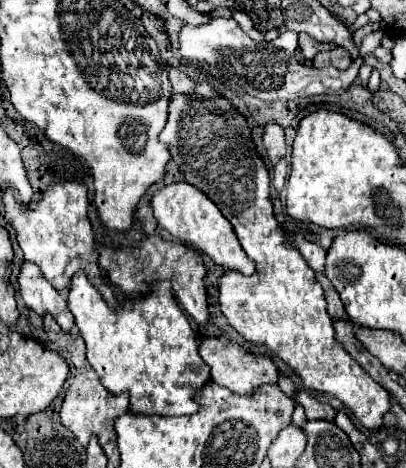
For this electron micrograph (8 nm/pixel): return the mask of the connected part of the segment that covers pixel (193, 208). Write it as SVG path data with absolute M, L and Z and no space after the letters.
M188 182L164 186L152 196L152 210L154 210L154 218L158 220L158 224L166 228L176 240L180 240L182 244L198 252L208 254L224 270L238 270L244 276L252 276L256 272L254 262L246 258L246 252L242 250L232 230L232 224L220 214L218 206L208 196L204 196L202 190L198 190L196 186Z

